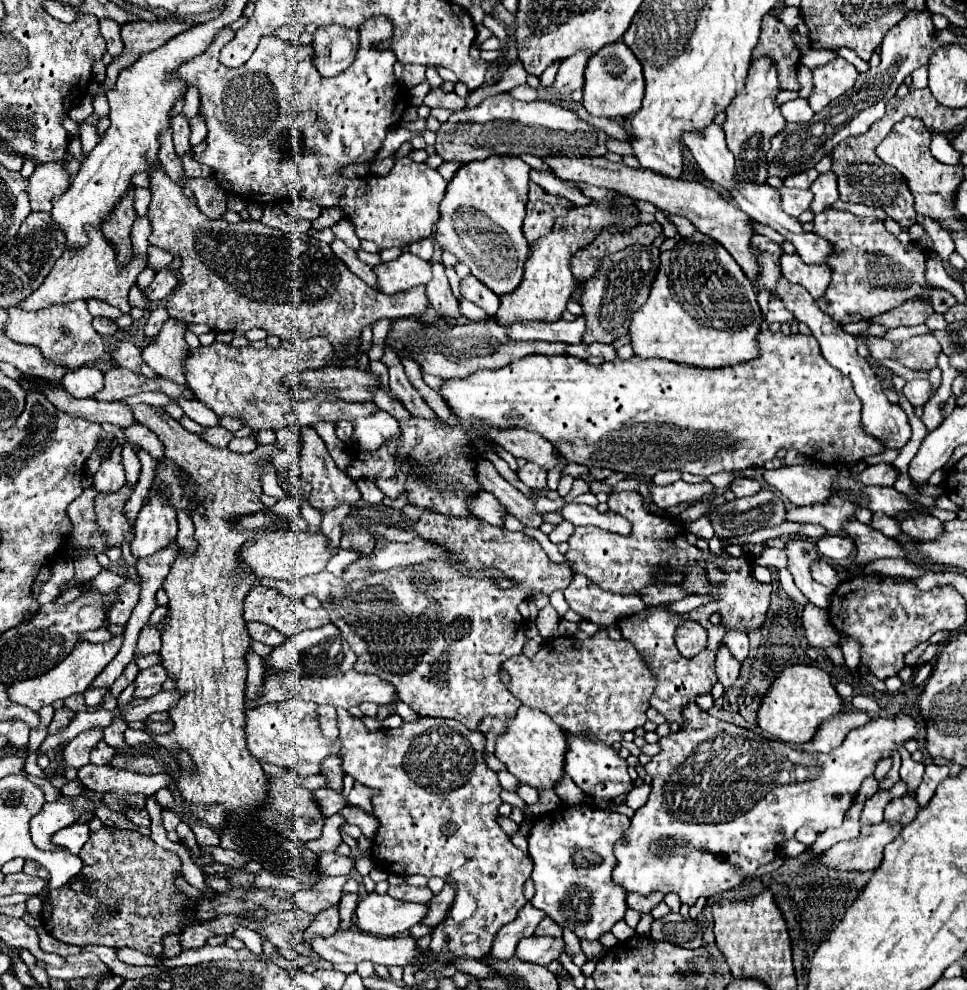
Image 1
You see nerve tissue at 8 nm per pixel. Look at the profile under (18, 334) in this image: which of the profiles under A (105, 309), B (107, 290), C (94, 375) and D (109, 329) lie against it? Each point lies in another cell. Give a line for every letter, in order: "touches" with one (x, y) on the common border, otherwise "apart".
A: touches (88, 309)
B: touches (51, 305)
C: touches (80, 367)
D: touches (95, 329)

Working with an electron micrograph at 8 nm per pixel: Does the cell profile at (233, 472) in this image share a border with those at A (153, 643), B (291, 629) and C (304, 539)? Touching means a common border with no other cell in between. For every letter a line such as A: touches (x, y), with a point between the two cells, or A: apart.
A: touches (160, 642)
B: touches (243, 601)
C: touches (242, 561)

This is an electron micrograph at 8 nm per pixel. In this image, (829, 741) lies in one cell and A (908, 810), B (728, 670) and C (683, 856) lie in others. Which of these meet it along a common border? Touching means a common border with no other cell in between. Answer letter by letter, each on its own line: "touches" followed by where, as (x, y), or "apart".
A: apart
B: apart
C: touches (838, 745)

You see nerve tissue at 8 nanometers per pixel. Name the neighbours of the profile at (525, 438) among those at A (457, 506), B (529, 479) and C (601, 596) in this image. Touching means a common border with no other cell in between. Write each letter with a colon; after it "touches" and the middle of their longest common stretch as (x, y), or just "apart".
A: touches (525, 429)
B: touches (538, 465)
C: apart

